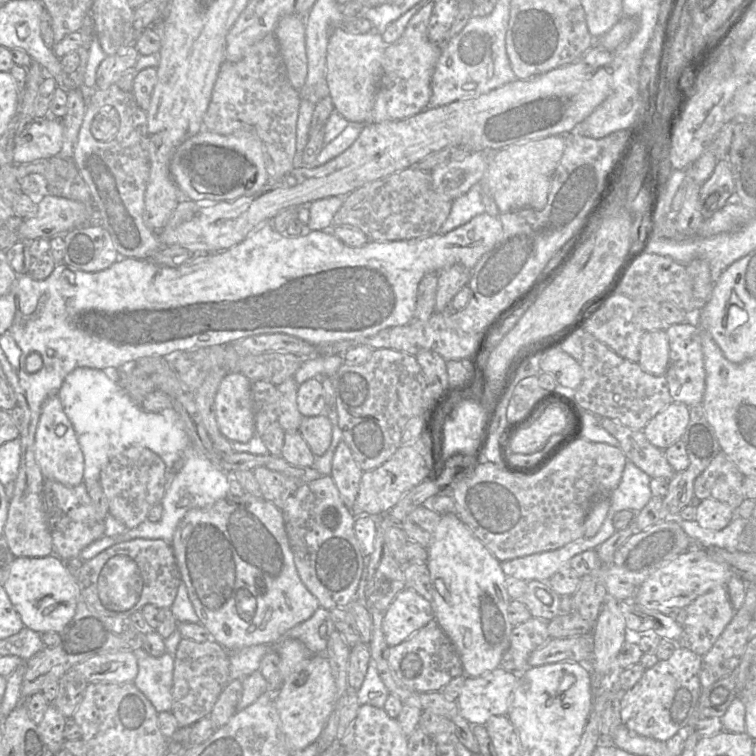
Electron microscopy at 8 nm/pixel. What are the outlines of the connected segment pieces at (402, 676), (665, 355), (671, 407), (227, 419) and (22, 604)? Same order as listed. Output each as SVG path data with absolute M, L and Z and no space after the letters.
M435 620L402 643L389 647L389 665L405 687L418 692L441 691L451 679L464 674L455 646Z
M665 330L645 331L639 346L638 364L653 376L665 375L669 361L669 341Z
M681 402L669 404L642 430L647 440L661 450L681 440L690 420L689 408Z
M240 372L228 374L219 384L216 420L228 440L246 443L255 434L251 387L252 381Z
M55 554L45 557L16 557L2 585L24 626L37 633L60 633L75 614L79 584L73 581L63 566L62 559Z

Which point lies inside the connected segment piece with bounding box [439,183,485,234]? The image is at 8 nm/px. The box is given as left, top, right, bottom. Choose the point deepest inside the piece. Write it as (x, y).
(467, 206)

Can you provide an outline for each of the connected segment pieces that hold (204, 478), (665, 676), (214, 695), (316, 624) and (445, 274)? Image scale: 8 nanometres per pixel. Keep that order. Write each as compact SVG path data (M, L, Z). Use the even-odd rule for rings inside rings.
M78 367L69 373L57 395L83 453L83 483L99 481L105 465L132 446L145 447L156 453L174 475L161 500L163 513L159 521L146 519L135 528L126 529L117 536L102 536L80 552L78 557L81 560L90 560L114 544L135 538L159 539L171 544L177 524L190 509L208 508L229 493L228 474L194 448L183 421L172 408L159 413L144 411L103 370L86 367Z
M676 647L667 660L659 660L653 667L646 669L640 680L629 690L622 693L620 701L621 723L630 732L639 736L666 742L677 733L684 733L696 718L696 706L702 692L700 669L702 657L686 647Z
M181 638L174 655L171 707L179 728L192 726L210 715L219 695L230 682L228 652L213 639L198 643Z
M321 606L306 621L290 629L283 638L293 638L302 641L313 654L324 654L329 636L336 630L330 611ZM326 624L324 637L320 637L319 628Z
M453 265L438 275L435 298L435 312L445 313L451 305L453 297L468 284L470 271L461 265Z

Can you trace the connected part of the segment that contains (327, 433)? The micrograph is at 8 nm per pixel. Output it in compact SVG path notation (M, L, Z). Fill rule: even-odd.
M325 413L303 417L299 432L315 457L322 456L331 444L332 426Z

